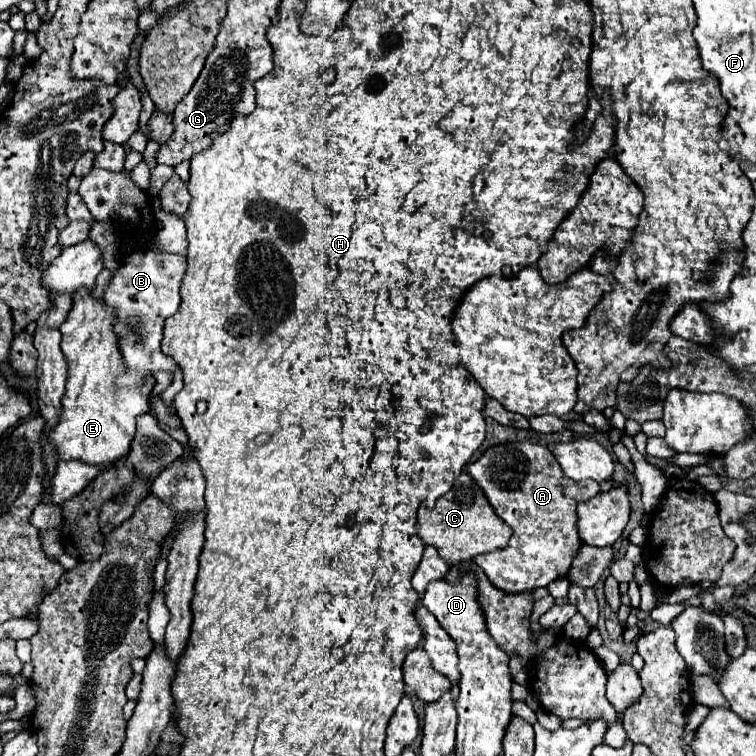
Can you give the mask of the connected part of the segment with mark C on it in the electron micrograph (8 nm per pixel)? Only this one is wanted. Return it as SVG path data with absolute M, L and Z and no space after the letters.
M462 470L462 474L454 480L450 492L440 496L432 510L428 510L426 504L420 506L418 536L422 538L424 544L434 546L446 562L456 564L456 562L468 562L482 552L500 550L502 546L508 544L512 530L502 522L502 518L496 516L482 488L472 480L472 476L466 470Z

